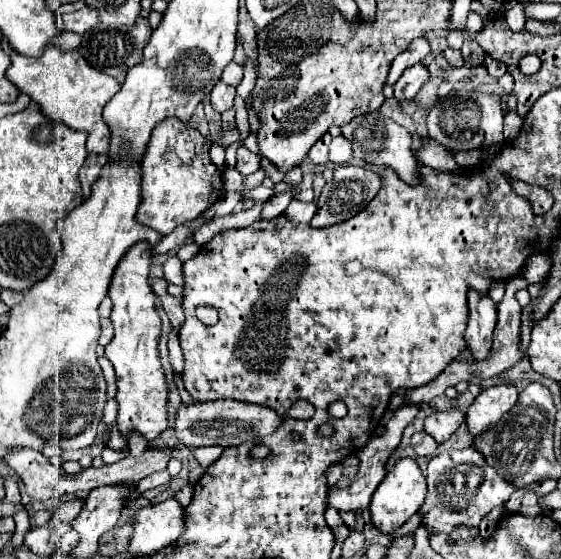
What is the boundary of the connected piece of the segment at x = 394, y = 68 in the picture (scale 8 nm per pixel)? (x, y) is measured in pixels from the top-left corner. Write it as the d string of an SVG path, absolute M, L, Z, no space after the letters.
M427 37L415 39L415 41L411 43L411 49L399 53L399 57L395 57L395 61L391 63L387 83L389 83L389 85L395 85L397 79L401 77L401 73L403 73L407 67L419 63L427 53L429 53L429 41L427 41Z

